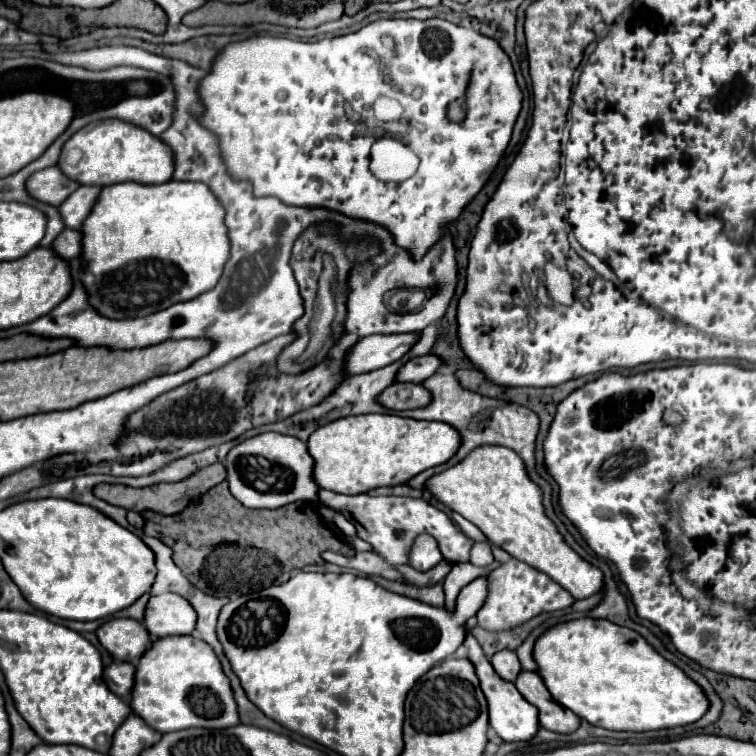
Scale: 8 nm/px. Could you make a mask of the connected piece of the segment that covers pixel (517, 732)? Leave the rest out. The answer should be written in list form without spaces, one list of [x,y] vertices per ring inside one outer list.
[[[467,628],[467,636],[465,636],[465,642],[463,642],[463,644],[467,646],[467,656],[469,656],[469,660],[471,660],[473,666],[475,666],[475,674],[477,674],[477,678],[479,678],[479,682],[481,682],[481,690],[483,690],[483,694],[485,694],[485,698],[487,698],[487,704],[489,704],[489,726],[491,726],[505,742],[519,742],[519,740],[521,740],[521,742],[527,742],[527,740],[531,740],[531,738],[535,736],[537,728],[539,728],[537,710],[535,710],[523,696],[519,696],[519,692],[517,692],[517,688],[515,688],[513,682],[503,680],[503,678],[493,670],[491,662],[485,658],[481,646],[477,644],[477,640],[473,638],[473,634],[471,634],[469,628]]]

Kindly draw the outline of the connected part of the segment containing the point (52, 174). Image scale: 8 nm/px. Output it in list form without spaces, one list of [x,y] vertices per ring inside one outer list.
[[[57,166],[39,170],[31,174],[27,180],[27,192],[31,194],[31,198],[37,198],[39,202],[45,202],[51,206],[59,206],[77,188],[79,184],[63,176]]]

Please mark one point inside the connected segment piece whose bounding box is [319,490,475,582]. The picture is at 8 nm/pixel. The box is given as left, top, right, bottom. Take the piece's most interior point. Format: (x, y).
(390, 524)

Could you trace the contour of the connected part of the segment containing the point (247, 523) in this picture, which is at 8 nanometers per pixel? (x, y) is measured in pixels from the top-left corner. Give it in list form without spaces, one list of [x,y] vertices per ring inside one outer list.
[[[221,482],[219,486],[213,486],[209,492],[201,496],[201,500],[191,502],[185,512],[179,512],[175,516],[163,516],[157,512],[141,512],[145,518],[143,534],[157,536],[173,550],[173,562],[181,568],[181,572],[187,576],[187,580],[199,588],[205,594],[213,596],[227,596],[237,598],[241,594],[257,592],[263,586],[273,586],[287,582],[291,578],[291,570],[299,570],[307,564],[323,564],[321,554],[325,550],[349,554],[351,548],[347,548],[321,520],[321,516],[315,512],[315,508],[309,502],[293,502],[289,506],[277,508],[277,510],[249,510],[241,502],[237,502],[227,484]]]

